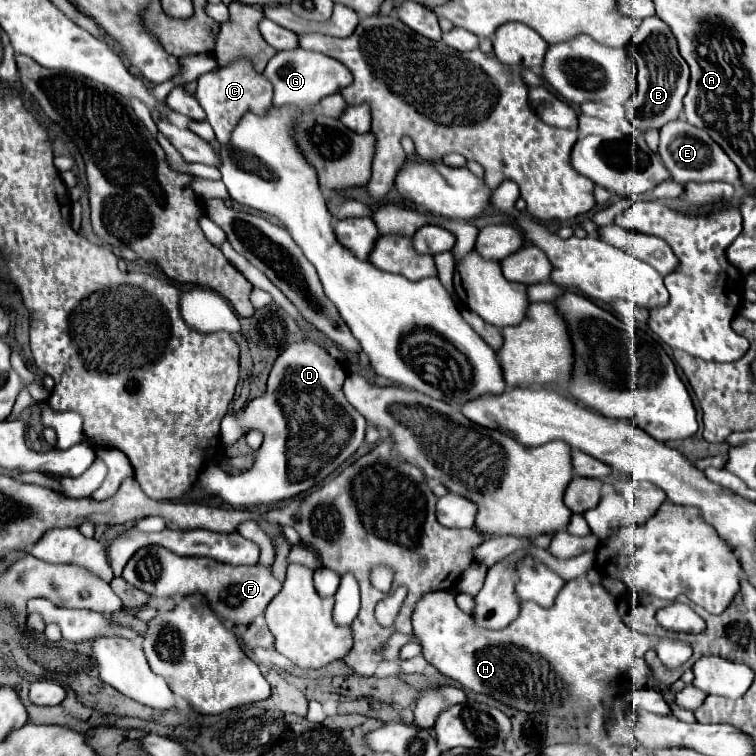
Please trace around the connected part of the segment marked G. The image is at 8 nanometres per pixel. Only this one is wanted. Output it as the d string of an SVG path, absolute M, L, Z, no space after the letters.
M303 48L277 52L269 60L263 74L273 82L273 88L275 88L273 104L277 108L281 108L281 106L297 106L297 108L315 106L321 98L341 92L345 86L349 86L353 82L353 74L345 64L341 64L339 60L325 56L321 52L309 52Z

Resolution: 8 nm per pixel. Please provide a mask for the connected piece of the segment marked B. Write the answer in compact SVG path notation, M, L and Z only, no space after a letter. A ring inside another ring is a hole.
M657 16L641 20L629 44L629 58L637 70L637 90L625 106L631 124L637 130L647 132L649 128L661 128L663 124L677 120L683 112L683 96L687 94L689 66L679 56L677 42L669 26Z

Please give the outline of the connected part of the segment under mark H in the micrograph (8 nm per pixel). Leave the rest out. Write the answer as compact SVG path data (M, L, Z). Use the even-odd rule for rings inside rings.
M585 576L565 582L551 608L543 608L537 602L523 602L519 618L501 630L483 630L475 626L471 614L457 608L453 590L431 592L425 594L415 608L413 630L421 640L427 662L441 674L457 680L463 688L487 694L521 712L571 720L585 718L593 710L603 710L611 700L623 698L629 692L649 688L651 672L643 656L647 648L653 648L657 638L631 630L623 622L613 596L601 584L591 584Z

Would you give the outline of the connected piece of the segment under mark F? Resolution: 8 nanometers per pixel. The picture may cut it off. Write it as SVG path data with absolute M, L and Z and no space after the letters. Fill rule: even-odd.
M145 546L137 550L123 568L123 578L135 588L151 596L187 596L203 594L209 600L209 606L221 618L227 618L235 624L251 624L261 616L267 604L277 596L281 584L271 576L269 568L259 564L255 566L231 566L217 562L213 558L201 556L177 556L163 546Z

